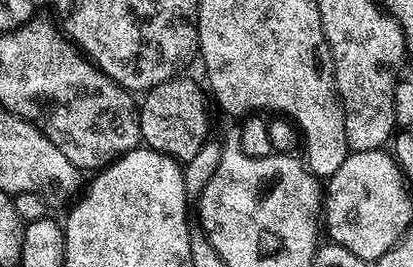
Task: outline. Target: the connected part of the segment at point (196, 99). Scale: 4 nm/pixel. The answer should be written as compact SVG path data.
M183 79L166 80L147 89L137 108L142 143L180 162L194 158L197 150L208 143L207 131L211 128L211 120L207 117L208 93L193 81Z

